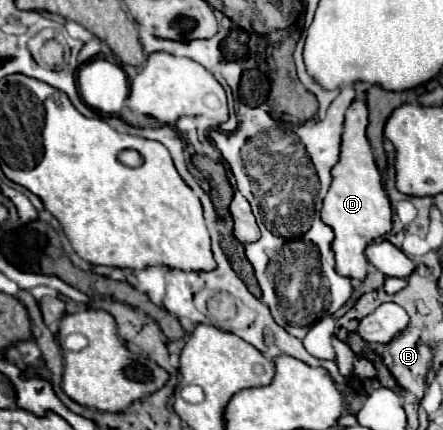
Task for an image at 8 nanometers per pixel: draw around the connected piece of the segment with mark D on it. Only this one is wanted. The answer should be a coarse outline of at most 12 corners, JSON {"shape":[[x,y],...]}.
{"shape":[[367,103],[345,119],[321,219],[339,275],[367,277],[365,247],[391,231]]}

